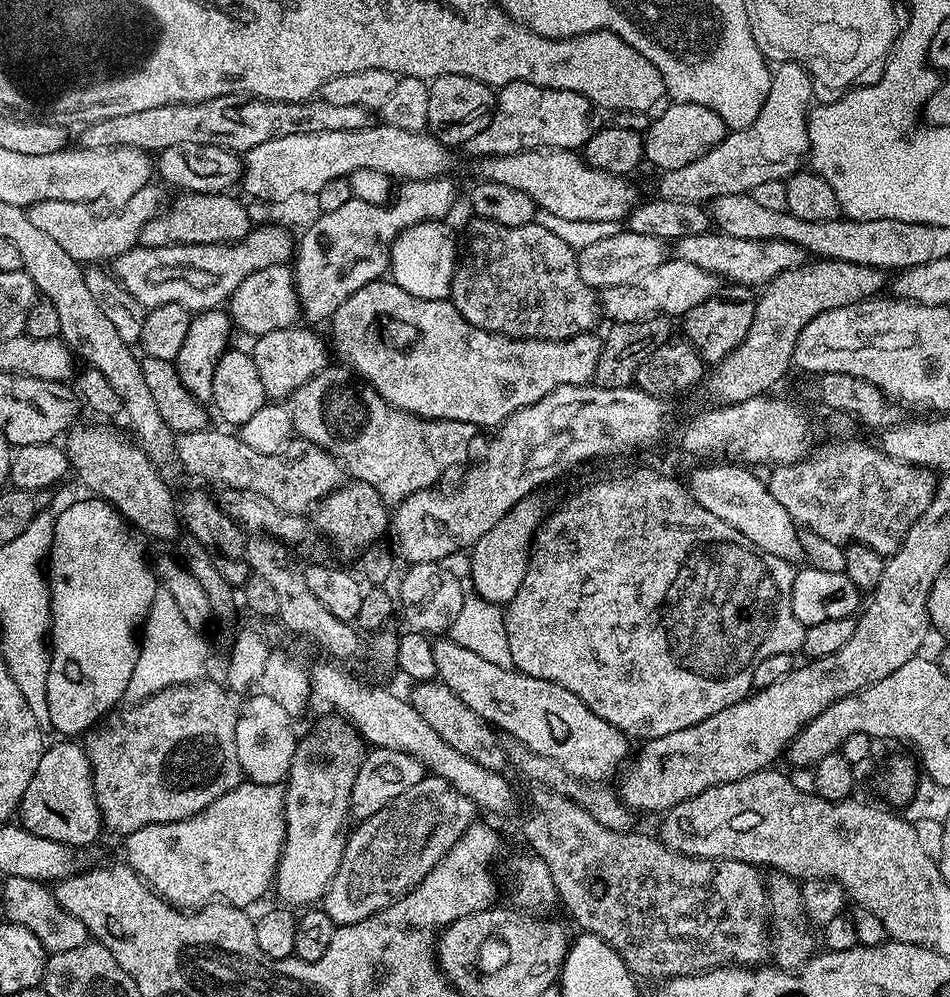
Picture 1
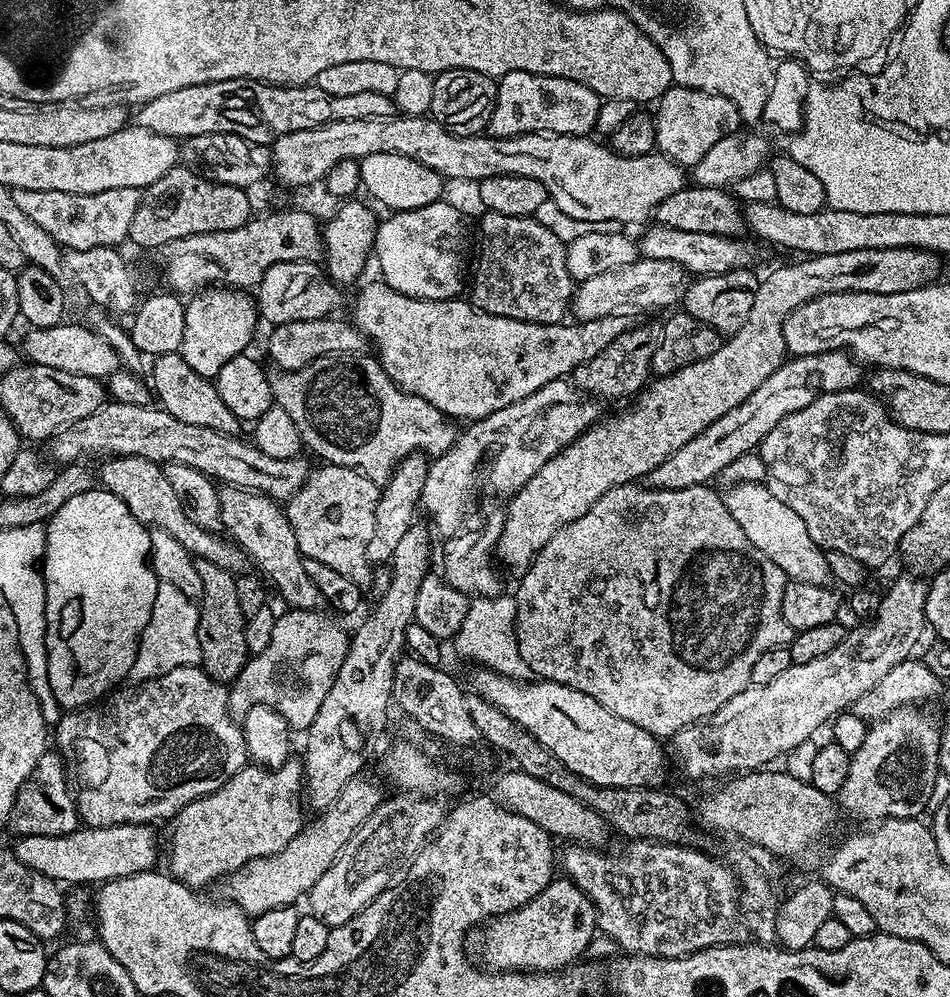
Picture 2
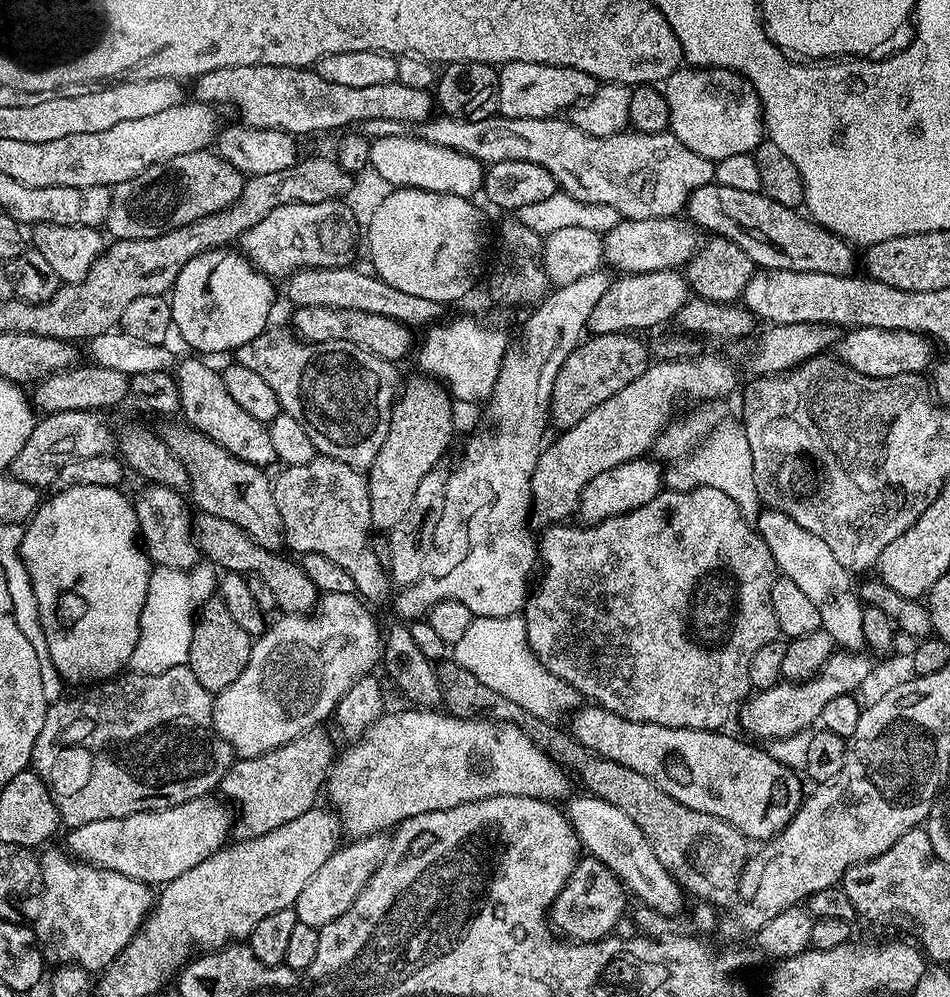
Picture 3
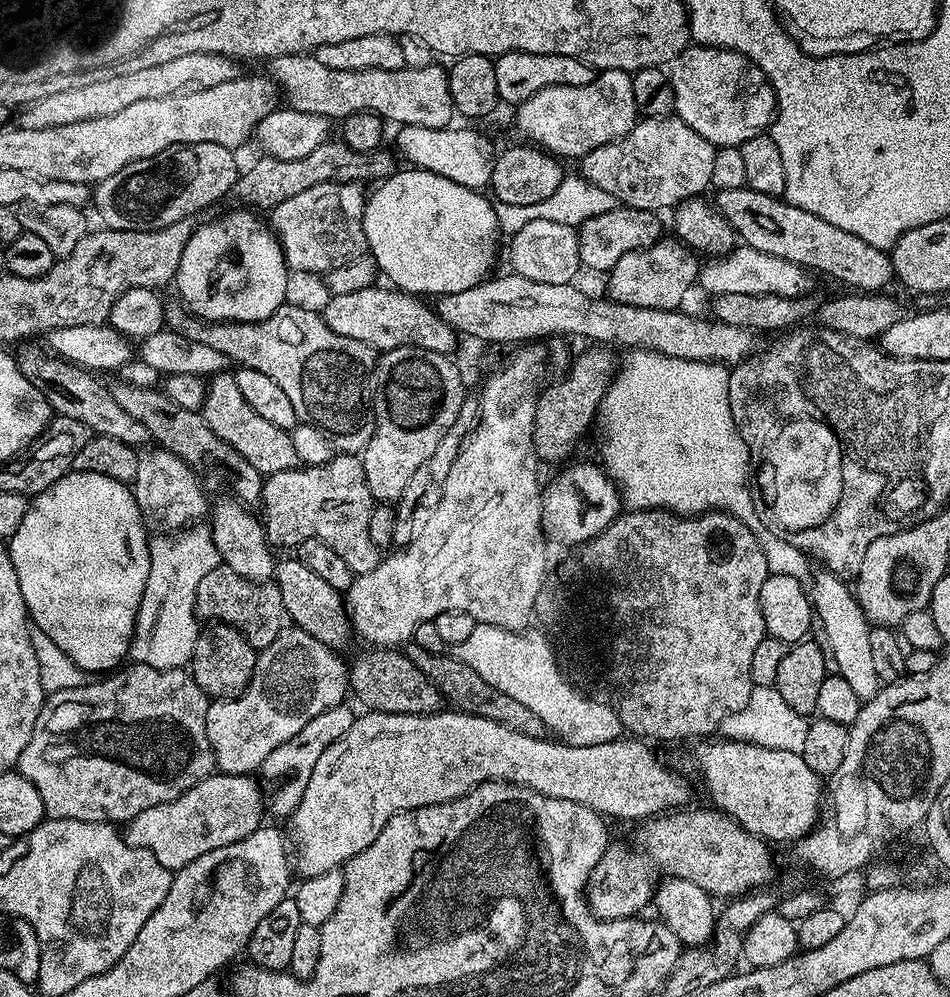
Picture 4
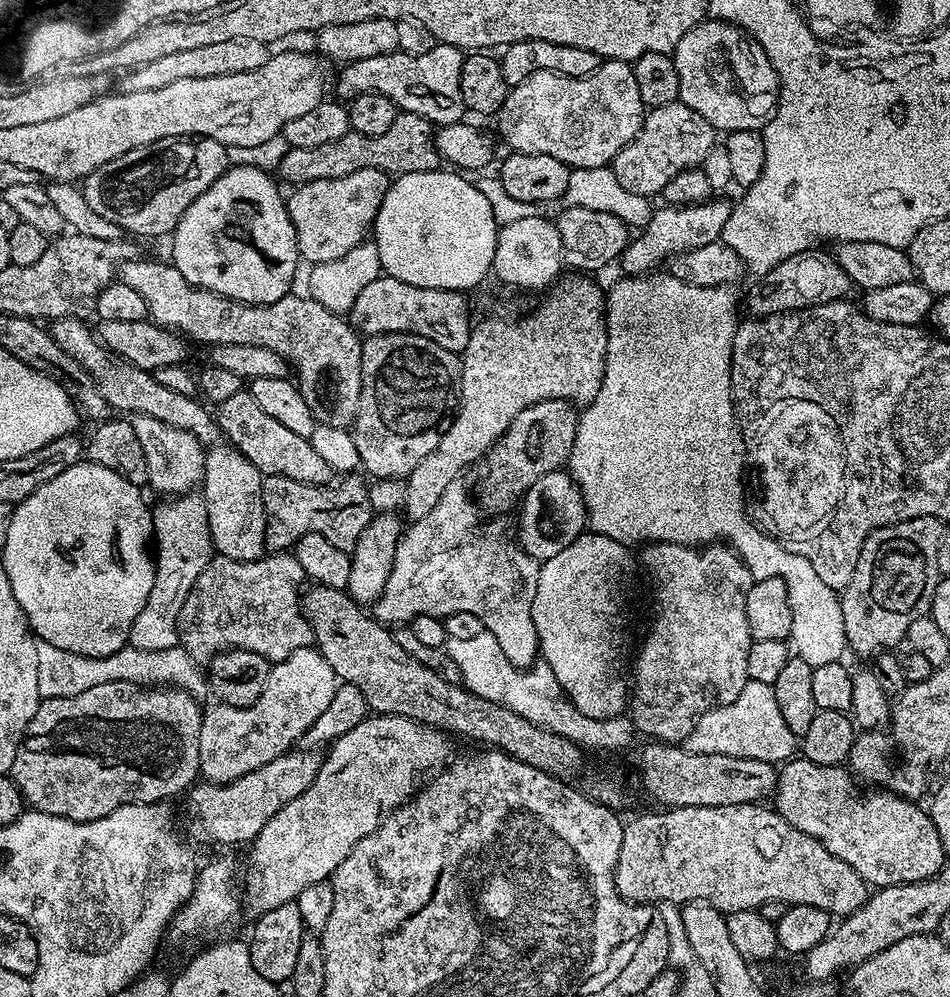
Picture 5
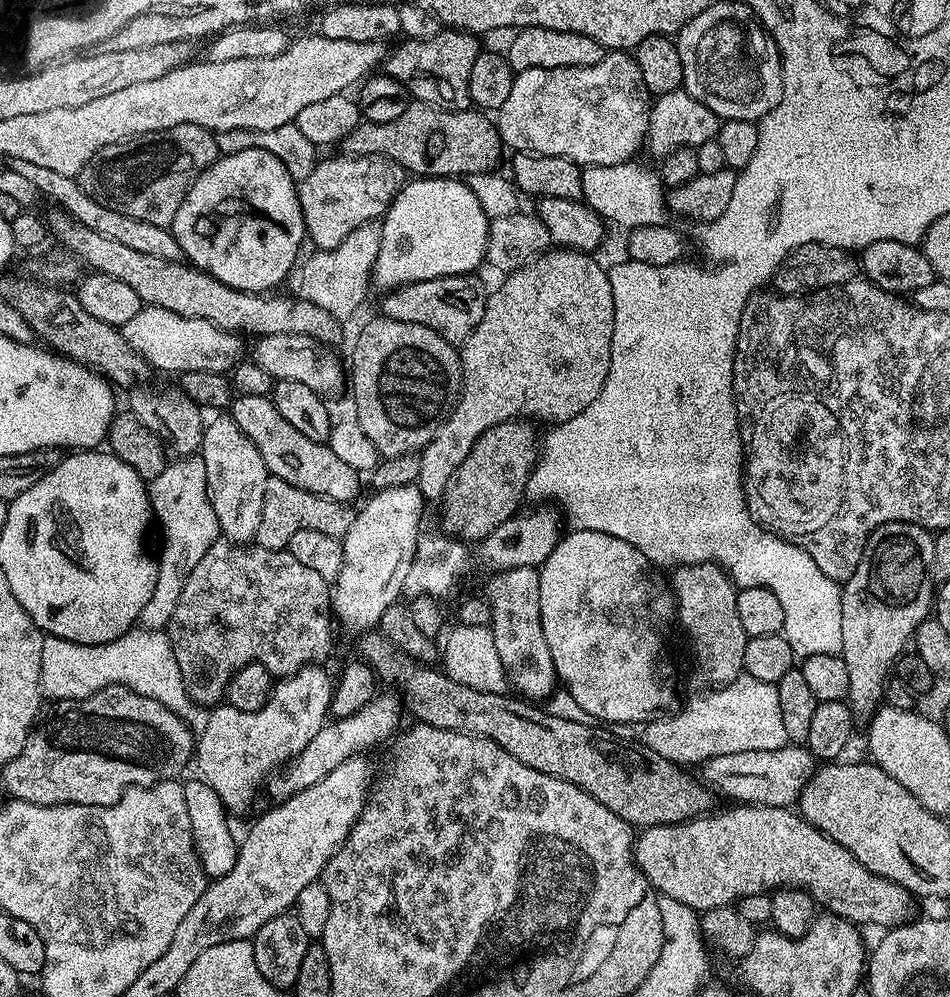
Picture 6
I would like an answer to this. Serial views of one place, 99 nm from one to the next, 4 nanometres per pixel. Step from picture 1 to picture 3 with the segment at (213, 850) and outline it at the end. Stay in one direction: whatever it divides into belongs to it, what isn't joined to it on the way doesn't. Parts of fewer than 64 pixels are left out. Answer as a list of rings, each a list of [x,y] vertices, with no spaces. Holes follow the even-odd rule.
[[[320,726],[311,728],[310,731],[302,733],[298,738],[294,738],[266,754],[246,756],[233,763],[231,770],[222,778],[218,792],[225,801],[234,805],[235,811],[238,813],[234,832],[235,835],[238,834],[237,837],[240,840],[249,840],[255,836],[270,834],[272,830],[278,830],[278,826],[286,826],[286,822],[294,822],[294,818],[306,814],[306,810],[317,807],[319,800],[316,799],[322,796],[328,771],[331,770],[333,759],[338,752],[338,748],[332,745],[331,738],[323,732],[324,730]]]

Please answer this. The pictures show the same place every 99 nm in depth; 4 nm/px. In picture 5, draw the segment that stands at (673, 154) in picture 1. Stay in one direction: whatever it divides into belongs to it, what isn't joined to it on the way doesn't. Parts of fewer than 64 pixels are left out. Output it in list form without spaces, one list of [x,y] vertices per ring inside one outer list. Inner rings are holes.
[[[715,18],[701,20],[686,34],[682,34],[682,42],[678,42],[674,59],[678,70],[680,103],[690,106],[690,110],[698,110],[706,122],[716,127],[717,133],[763,129],[766,121],[775,113],[772,111],[776,108],[776,99],[782,96],[778,74],[770,58],[766,58],[766,50],[762,50],[760,43],[737,24]]]

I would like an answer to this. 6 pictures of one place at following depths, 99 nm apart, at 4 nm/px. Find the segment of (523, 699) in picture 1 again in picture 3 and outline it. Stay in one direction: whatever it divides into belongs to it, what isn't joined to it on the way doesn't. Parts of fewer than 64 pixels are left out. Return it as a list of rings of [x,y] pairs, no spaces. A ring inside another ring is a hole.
[[[599,706],[577,707],[570,719],[571,736],[589,752],[642,774],[651,784],[670,794],[670,798],[682,802],[682,806],[690,806],[690,810],[702,810],[706,814],[714,814],[714,818],[722,818],[722,822],[730,822],[730,826],[737,828],[752,842],[763,842],[779,836],[800,809],[806,795],[805,789],[800,789],[797,769],[783,764],[771,751],[764,749],[763,752],[755,748],[760,747],[755,743],[747,744],[736,736],[727,736],[724,730],[643,724],[622,718]]]

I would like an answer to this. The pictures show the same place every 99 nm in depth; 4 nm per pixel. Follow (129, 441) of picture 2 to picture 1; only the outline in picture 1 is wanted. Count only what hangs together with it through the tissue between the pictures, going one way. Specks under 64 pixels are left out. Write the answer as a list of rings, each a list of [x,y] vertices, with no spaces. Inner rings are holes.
[[[182,432],[175,437],[176,456],[180,464],[192,476],[201,476],[212,484],[220,484],[224,488],[237,488],[243,492],[256,494],[272,502],[279,512],[291,512],[293,514],[307,513],[323,496],[328,496],[334,489],[339,488],[342,483],[342,465],[335,460],[330,453],[322,450],[316,444],[308,440],[293,438],[284,447],[283,452],[278,454],[258,454],[258,450],[246,446],[246,442],[240,440],[239,435],[228,432]]]

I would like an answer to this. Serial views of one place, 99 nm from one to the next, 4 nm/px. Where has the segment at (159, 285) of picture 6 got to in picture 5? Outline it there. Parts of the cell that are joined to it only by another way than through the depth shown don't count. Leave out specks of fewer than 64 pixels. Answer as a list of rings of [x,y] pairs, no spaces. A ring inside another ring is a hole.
[[[143,258],[125,260],[118,269],[118,278],[122,284],[133,287],[142,296],[153,323],[202,340],[206,346],[241,343],[242,346],[260,346],[276,351],[294,369],[295,383],[302,398],[306,398],[306,404],[310,406],[317,424],[346,429],[355,425],[362,398],[362,336],[343,315],[326,310],[326,306],[304,294],[289,294],[269,304],[243,304],[214,294],[208,288],[193,286],[174,264],[167,261],[164,263]]]

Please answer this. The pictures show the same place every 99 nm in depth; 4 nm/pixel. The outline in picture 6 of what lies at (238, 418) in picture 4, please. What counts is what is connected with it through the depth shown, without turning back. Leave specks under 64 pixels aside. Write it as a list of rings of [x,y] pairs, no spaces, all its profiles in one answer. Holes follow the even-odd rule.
[[[237,395],[231,401],[230,415],[233,422],[258,446],[258,454],[262,454],[262,462],[266,462],[269,473],[282,482],[290,482],[298,490],[306,490],[310,494],[325,496],[339,504],[348,504],[360,492],[361,473],[354,471],[325,442],[314,442],[314,438],[306,438],[299,430],[294,430],[282,414],[274,406],[268,396],[250,397]]]

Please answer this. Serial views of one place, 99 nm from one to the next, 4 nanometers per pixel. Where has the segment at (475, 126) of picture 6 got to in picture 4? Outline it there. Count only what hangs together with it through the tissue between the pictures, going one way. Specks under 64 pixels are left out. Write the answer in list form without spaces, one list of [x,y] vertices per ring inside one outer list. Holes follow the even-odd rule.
[[[331,138],[316,150],[306,155],[306,158],[280,161],[276,157],[261,155],[248,169],[241,171],[236,178],[234,196],[241,205],[252,210],[271,210],[278,206],[278,202],[286,202],[286,198],[294,198],[294,194],[302,194],[302,190],[310,190],[310,186],[323,184],[360,184],[364,180],[383,182],[398,170],[397,157],[387,150],[379,152],[359,152],[350,150],[344,141]]]

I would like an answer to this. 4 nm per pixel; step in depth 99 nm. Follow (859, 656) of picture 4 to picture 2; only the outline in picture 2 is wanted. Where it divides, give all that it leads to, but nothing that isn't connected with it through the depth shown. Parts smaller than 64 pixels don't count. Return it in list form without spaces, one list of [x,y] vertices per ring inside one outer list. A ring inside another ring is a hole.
[[[763,483],[732,484],[729,492],[723,493],[726,510],[734,514],[734,522],[742,526],[742,534],[778,566],[788,580],[801,580],[811,584],[828,584],[828,557],[825,549],[810,538],[810,530],[806,530],[806,522],[782,502],[782,498],[774,498],[772,491]]]

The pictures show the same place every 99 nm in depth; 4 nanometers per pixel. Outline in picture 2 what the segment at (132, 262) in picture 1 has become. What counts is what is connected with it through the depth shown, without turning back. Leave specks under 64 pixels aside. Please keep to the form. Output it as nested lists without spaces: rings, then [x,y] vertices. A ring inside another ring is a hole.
[[[297,210],[269,211],[248,220],[238,230],[218,230],[210,234],[194,234],[163,244],[158,250],[164,267],[164,280],[176,294],[195,294],[209,286],[227,286],[248,290],[278,262],[321,259],[324,250],[322,228],[317,219]]]

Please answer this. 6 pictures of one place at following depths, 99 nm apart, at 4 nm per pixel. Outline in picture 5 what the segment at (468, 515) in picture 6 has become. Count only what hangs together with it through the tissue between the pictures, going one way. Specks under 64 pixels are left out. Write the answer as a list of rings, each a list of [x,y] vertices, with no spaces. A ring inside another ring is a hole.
[[[543,400],[524,408],[510,422],[506,431],[488,449],[483,461],[484,473],[480,485],[474,488],[474,496],[485,513],[508,512],[517,507],[524,495],[542,478],[551,472],[559,472],[567,465],[572,452],[576,427],[580,425],[577,409],[568,400]]]

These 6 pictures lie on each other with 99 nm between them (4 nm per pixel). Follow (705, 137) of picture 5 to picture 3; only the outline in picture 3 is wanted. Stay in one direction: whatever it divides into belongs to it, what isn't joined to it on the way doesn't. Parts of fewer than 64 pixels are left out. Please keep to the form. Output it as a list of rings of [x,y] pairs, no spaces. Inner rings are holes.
[[[443,114],[433,115],[419,125],[418,136],[428,143],[449,147],[480,160],[484,166],[494,162],[534,162],[554,174],[559,191],[570,194],[582,204],[597,208],[613,208],[617,217],[626,220],[666,218],[680,216],[685,211],[690,194],[698,186],[706,186],[716,179],[713,161],[686,150],[671,131],[646,134],[635,130],[615,132],[612,136],[591,136],[575,128],[564,118],[539,120],[538,118],[506,118],[499,114],[481,120],[455,120]]]

